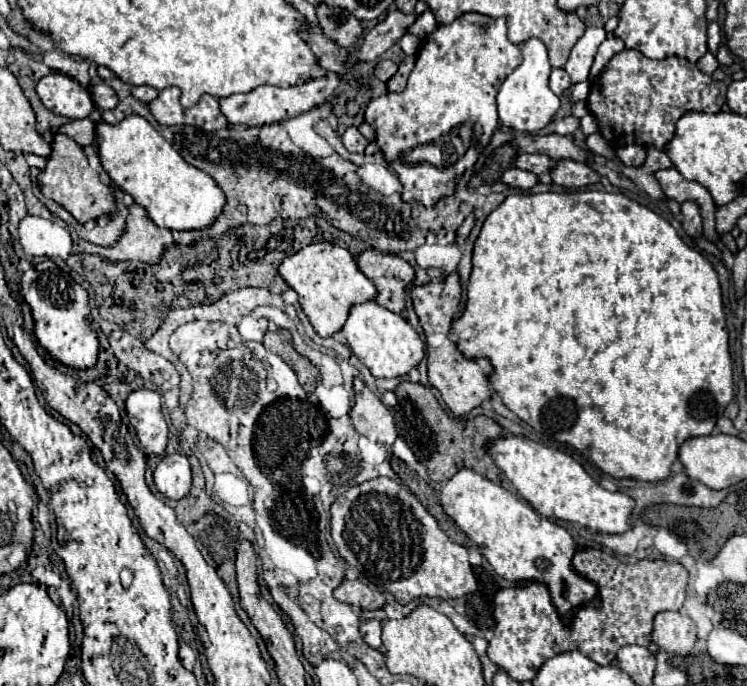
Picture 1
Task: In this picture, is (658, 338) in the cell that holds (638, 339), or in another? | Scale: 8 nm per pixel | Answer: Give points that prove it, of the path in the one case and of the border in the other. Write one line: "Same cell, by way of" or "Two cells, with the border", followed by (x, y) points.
Same cell, by way of (647, 340)

